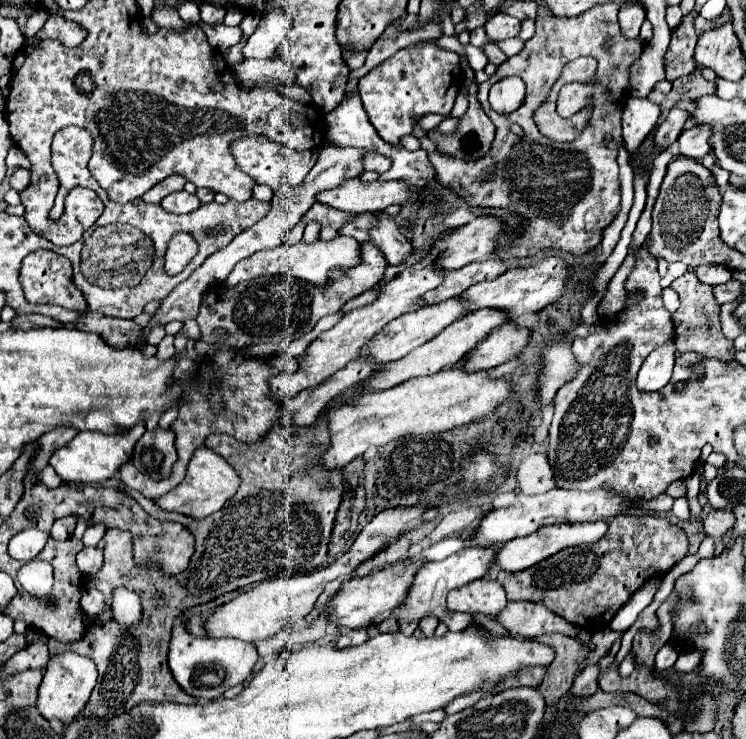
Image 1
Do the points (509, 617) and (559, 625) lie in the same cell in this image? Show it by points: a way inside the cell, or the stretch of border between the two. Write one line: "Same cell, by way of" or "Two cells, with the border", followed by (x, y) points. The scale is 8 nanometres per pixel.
Same cell, by way of (549, 618), (553, 628)

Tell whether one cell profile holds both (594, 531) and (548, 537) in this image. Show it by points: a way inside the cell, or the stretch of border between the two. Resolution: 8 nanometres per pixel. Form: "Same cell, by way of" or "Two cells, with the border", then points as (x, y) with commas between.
Same cell, by way of (571, 534)

